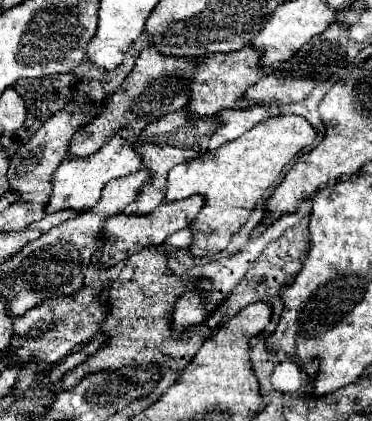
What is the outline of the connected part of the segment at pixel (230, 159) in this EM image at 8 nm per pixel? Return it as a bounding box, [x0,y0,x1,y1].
[165,114,317,258]

